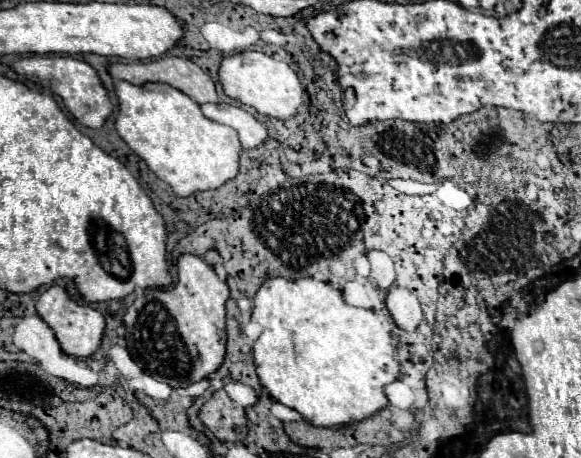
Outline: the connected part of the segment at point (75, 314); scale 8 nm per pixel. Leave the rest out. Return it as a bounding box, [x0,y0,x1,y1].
[36,286,104,358]

